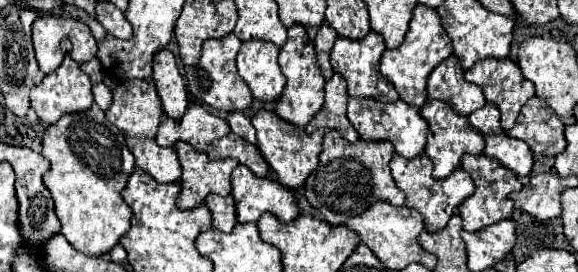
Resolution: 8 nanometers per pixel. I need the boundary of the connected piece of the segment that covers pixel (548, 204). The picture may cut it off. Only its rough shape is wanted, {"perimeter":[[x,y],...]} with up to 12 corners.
{"perimeter":[[533,175],[511,199],[539,221],[561,215],[561,177]]}

